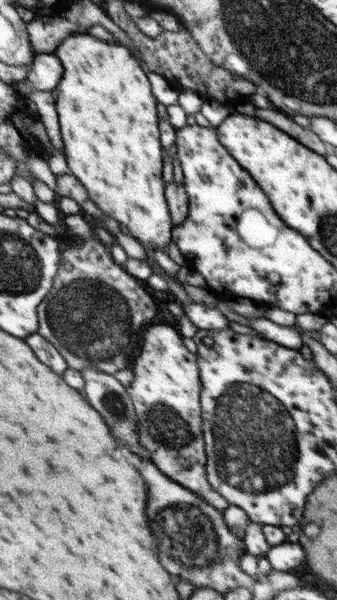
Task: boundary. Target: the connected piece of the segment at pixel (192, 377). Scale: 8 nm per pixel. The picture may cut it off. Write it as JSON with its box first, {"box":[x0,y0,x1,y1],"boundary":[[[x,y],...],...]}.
{"box":[127,324,230,512],"boundary":[[[152,324],[144,332],[144,345],[141,347],[140,355],[133,360],[132,369],[134,381],[127,388],[128,395],[135,407],[136,418],[140,424],[140,440],[150,451],[150,460],[158,467],[159,472],[168,476],[192,492],[202,496],[208,504],[224,512],[230,506],[228,501],[208,483],[206,475],[206,454],[204,454],[204,440],[202,440],[202,418],[200,418],[200,380],[198,380],[198,366],[196,366],[196,355],[189,352],[180,338],[180,334],[174,327],[168,324]]]}

